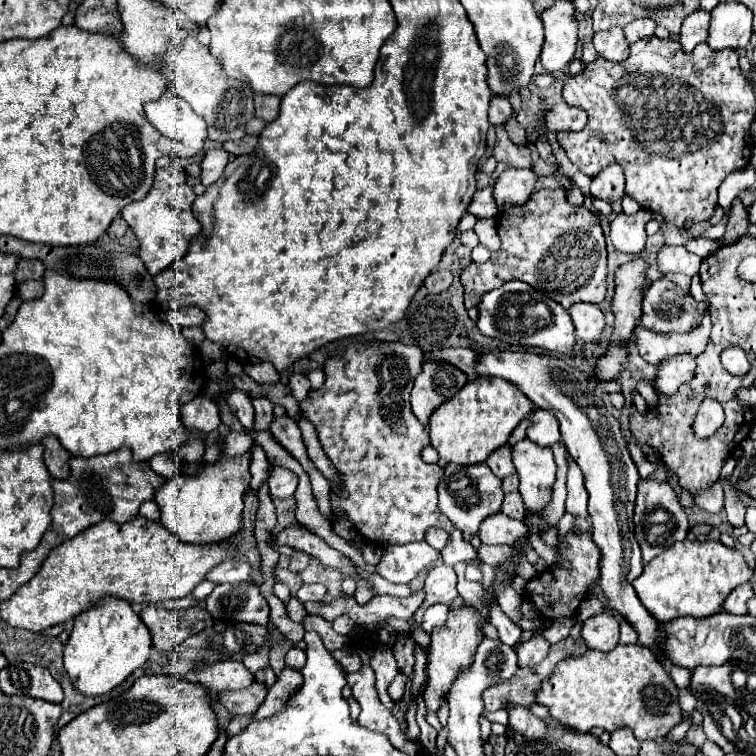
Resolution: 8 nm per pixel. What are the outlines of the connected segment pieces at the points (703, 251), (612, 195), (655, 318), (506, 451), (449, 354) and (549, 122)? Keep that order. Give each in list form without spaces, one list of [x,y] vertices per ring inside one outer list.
[[[693,239],[693,241],[687,241],[685,243],[685,249],[699,255],[699,257],[707,257],[711,251],[717,251],[721,247],[719,241],[709,241],[709,239]]]
[[[609,165],[593,177],[591,197],[599,197],[609,203],[621,201],[625,197],[625,177],[619,165]]]
[[[661,277],[643,293],[643,315],[639,323],[655,333],[691,331],[699,327],[705,307],[705,303],[695,301],[673,281]]]
[[[505,443],[501,445],[499,449],[493,451],[493,455],[487,459],[487,465],[491,467],[491,471],[497,475],[497,477],[507,477],[515,471],[513,467],[513,461],[511,461],[511,445]]]
[[[453,347],[453,349],[435,351],[435,353],[425,353],[425,357],[431,357],[431,359],[447,359],[447,363],[455,363],[455,367],[459,367],[461,371],[467,371],[469,379],[479,379],[479,373],[475,371],[475,365],[477,365],[479,355],[473,349]]]
[[[557,103],[545,113],[545,125],[549,131],[579,131],[587,123],[587,113],[567,103]]]

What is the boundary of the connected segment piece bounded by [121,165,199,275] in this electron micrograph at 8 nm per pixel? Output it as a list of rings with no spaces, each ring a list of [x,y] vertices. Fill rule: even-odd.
[[[179,167],[155,169],[155,181],[149,195],[123,209],[123,219],[133,229],[139,241],[139,257],[151,275],[169,267],[177,257],[187,253],[189,241],[199,233],[199,221],[193,217],[191,203],[195,201],[193,189],[187,185],[187,175]]]

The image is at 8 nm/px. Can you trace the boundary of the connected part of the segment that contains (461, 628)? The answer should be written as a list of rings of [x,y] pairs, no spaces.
[[[465,605],[459,611],[449,611],[449,619],[443,627],[435,629],[431,633],[431,649],[429,649],[429,681],[423,693],[427,711],[437,711],[441,701],[447,695],[447,687],[451,687],[451,683],[455,681],[455,675],[459,671],[459,667],[467,667],[467,663],[471,663],[471,655],[475,655],[475,647],[479,645],[479,639],[483,637],[483,631],[479,627],[479,623],[485,623],[489,615],[489,607],[483,611],[477,611],[469,605]]]

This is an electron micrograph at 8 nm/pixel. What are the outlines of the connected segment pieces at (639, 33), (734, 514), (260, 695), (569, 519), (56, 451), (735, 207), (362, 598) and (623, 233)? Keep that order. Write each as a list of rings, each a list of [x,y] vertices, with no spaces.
[[[641,17],[641,19],[635,19],[631,21],[623,31],[625,31],[625,39],[627,43],[635,43],[637,39],[643,39],[643,37],[651,37],[655,33],[655,21],[649,19],[649,17]]]
[[[731,477],[723,479],[723,491],[725,491],[725,513],[729,523],[735,527],[745,525],[745,505],[739,499],[739,491],[731,483]]]
[[[253,683],[251,687],[243,689],[243,691],[227,691],[227,693],[223,691],[223,693],[219,693],[219,701],[233,715],[253,715],[259,709],[259,705],[263,703],[265,695],[267,695],[265,685]]]
[[[565,513],[565,515],[560,519],[558,523],[558,547],[564,541],[564,536],[573,528],[575,524],[575,517],[570,513]]]
[[[43,439],[43,447],[45,447],[45,465],[51,473],[53,479],[67,479],[69,477],[69,457],[67,451],[63,451],[63,447],[59,447],[57,439]]]
[[[735,199],[731,203],[731,211],[729,211],[729,217],[727,217],[727,229],[725,229],[725,235],[723,235],[723,243],[733,243],[739,235],[745,235],[747,233],[747,211],[743,207],[743,203],[739,199]]]
[[[357,583],[357,591],[355,591],[355,599],[357,599],[357,603],[359,605],[365,605],[369,599],[373,597],[373,591],[371,591],[371,585],[367,585],[367,583]]]
[[[639,209],[635,215],[625,215],[619,213],[613,221],[611,221],[611,241],[615,245],[617,251],[621,253],[641,253],[645,247],[645,223],[653,219],[653,213],[647,209]]]

